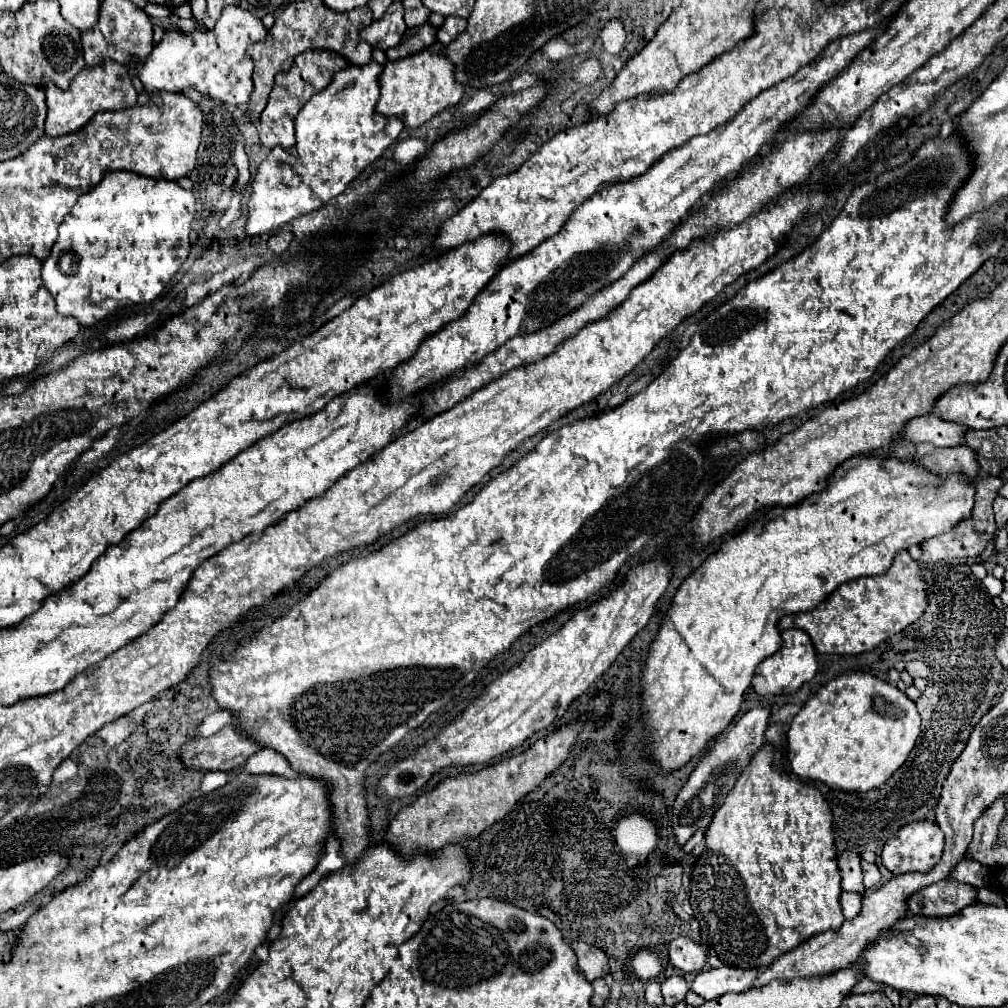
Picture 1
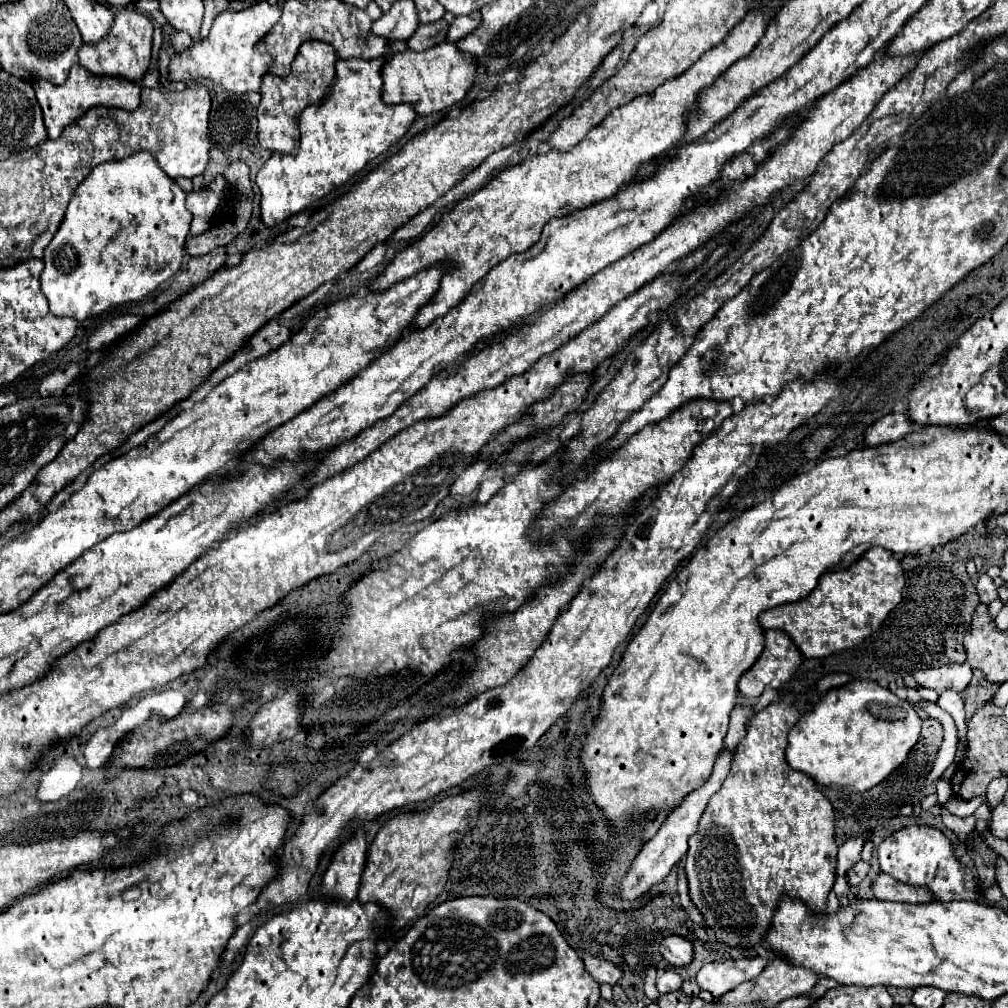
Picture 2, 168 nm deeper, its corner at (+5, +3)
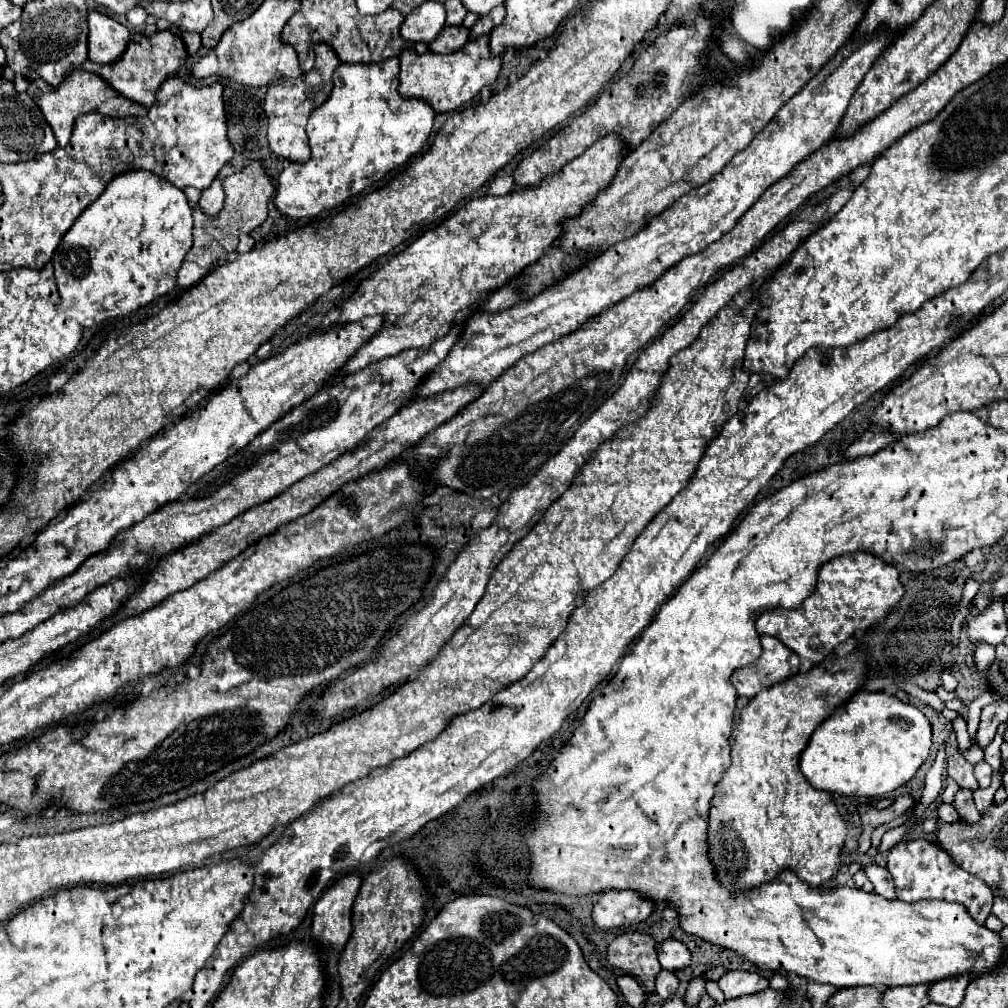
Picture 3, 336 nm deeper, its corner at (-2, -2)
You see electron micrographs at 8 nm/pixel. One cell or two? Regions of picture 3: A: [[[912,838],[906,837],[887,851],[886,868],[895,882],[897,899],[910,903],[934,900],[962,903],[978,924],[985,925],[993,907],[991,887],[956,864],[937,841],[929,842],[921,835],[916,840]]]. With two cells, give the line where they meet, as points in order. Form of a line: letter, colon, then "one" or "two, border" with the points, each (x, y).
A: one

